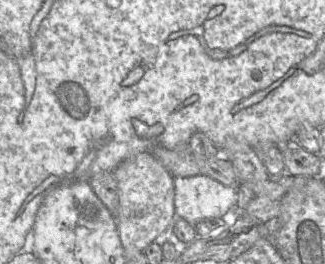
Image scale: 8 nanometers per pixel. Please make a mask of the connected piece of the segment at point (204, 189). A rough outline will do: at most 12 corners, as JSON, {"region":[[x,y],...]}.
{"region":[[207,175],[174,177],[175,217],[230,217],[236,189]]}

